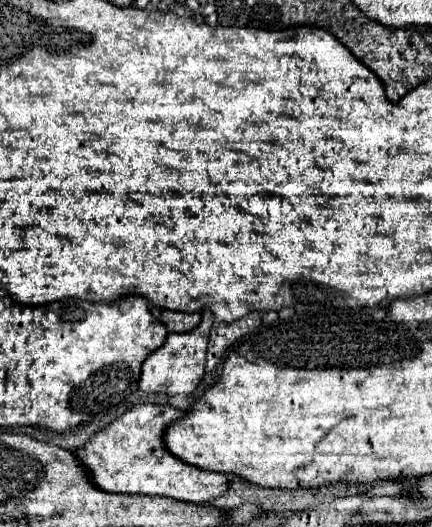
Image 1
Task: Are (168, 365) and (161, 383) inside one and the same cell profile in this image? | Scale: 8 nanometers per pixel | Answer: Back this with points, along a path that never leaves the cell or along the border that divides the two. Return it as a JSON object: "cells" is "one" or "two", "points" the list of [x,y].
{"cells":"one","points":[[161,379]]}

